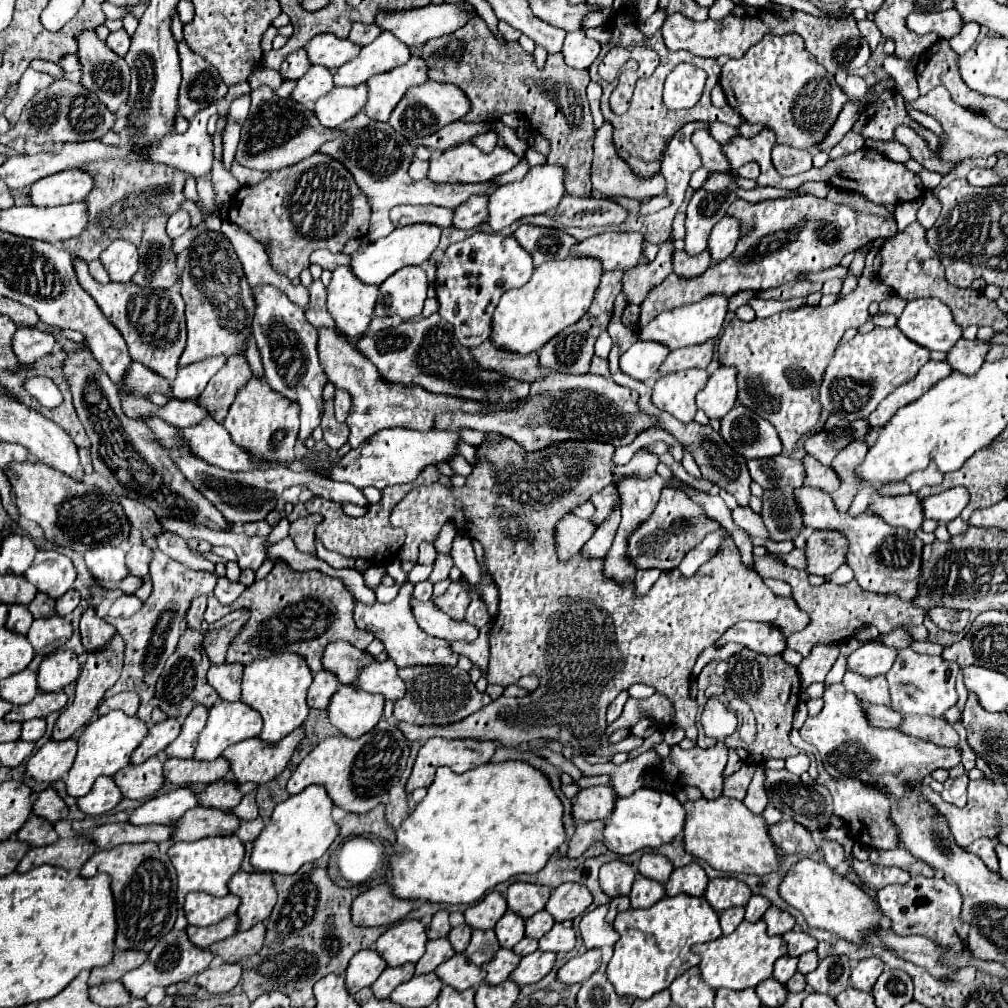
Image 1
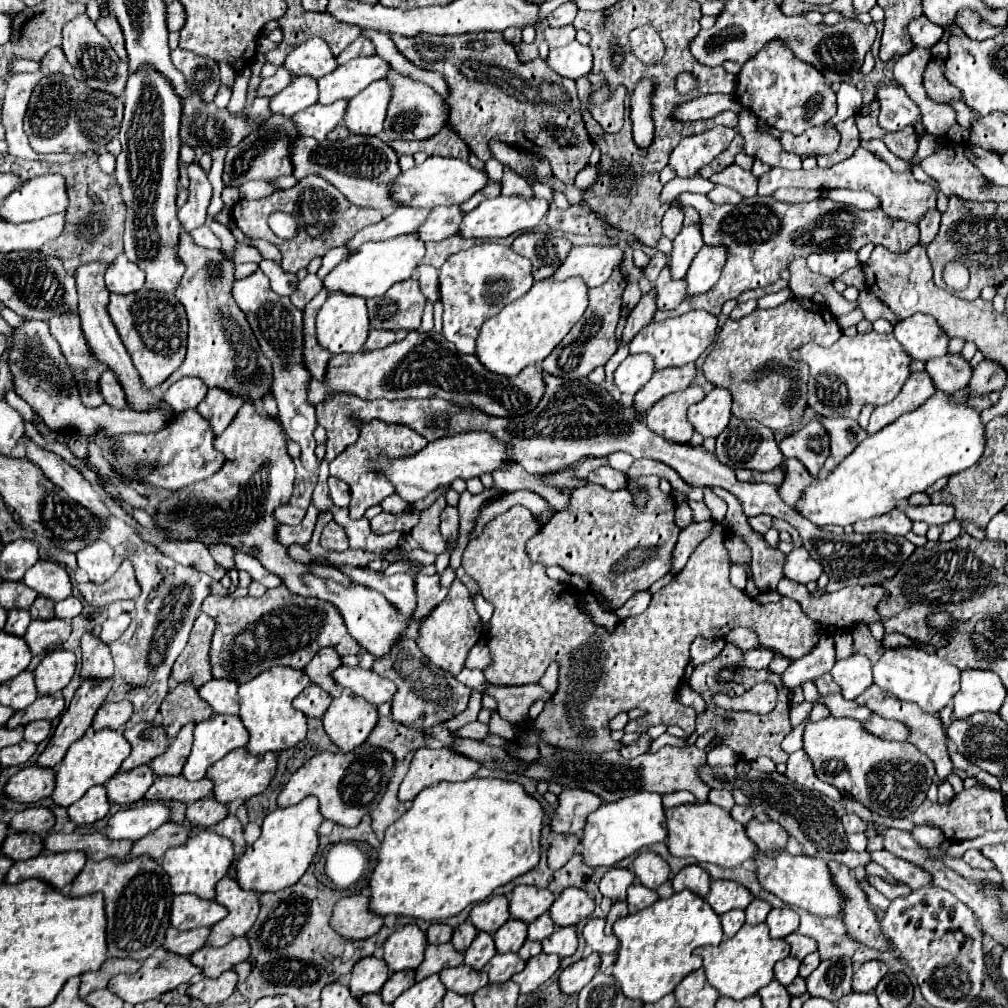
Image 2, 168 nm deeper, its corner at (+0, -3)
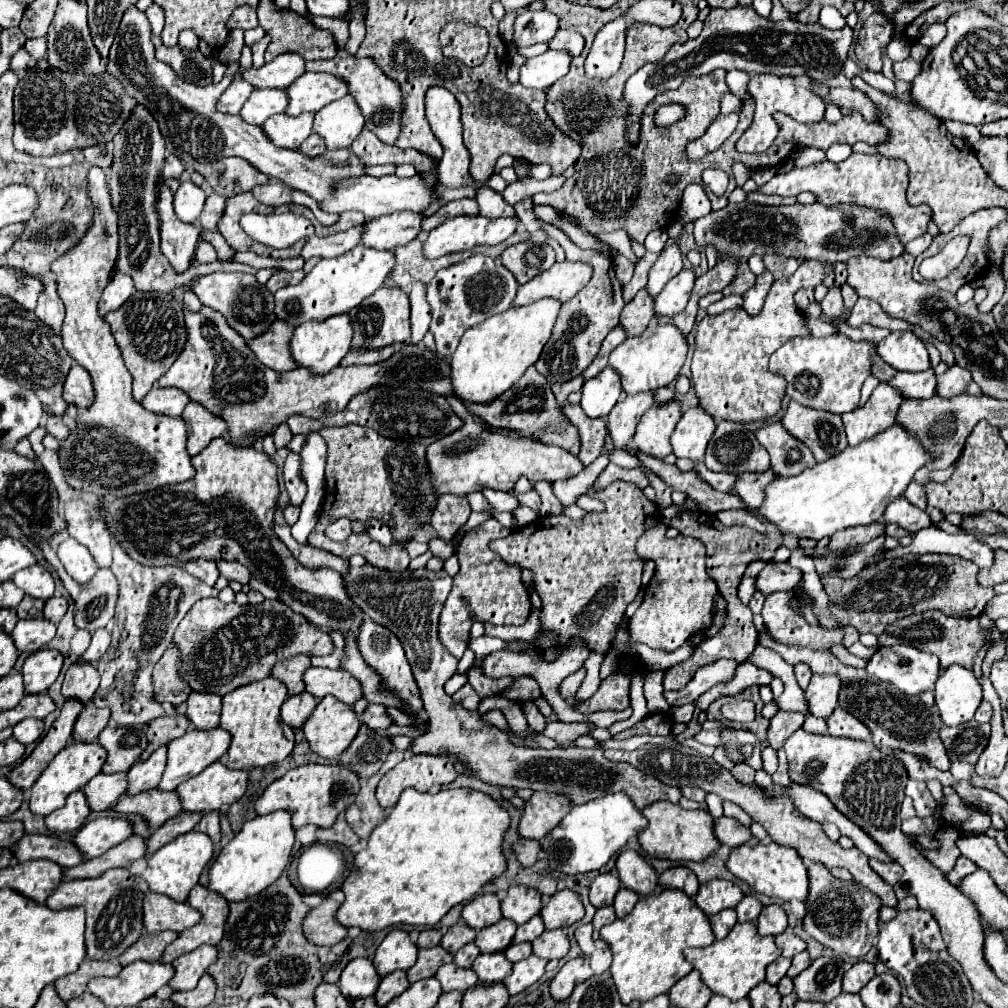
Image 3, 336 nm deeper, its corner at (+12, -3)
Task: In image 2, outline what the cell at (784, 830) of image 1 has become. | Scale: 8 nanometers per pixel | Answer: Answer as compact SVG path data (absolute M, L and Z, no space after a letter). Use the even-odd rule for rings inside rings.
M752 818L750 822L744 824L746 828L746 834L748 838L758 846L760 852L766 852L766 850L780 850L780 848L786 848L786 840L788 840L788 834L784 832L784 828L780 828L780 824L776 822L758 822L756 818Z

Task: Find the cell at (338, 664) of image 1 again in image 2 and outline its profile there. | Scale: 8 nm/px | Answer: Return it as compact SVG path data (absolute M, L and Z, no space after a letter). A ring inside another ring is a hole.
M322 648L312 662L304 668L304 674L308 674L308 678L312 680L312 684L318 684L320 688L324 688L328 694L334 694L338 690L336 684L332 684L332 670L336 670L340 666L340 656L336 656L336 652L332 652L332 648Z

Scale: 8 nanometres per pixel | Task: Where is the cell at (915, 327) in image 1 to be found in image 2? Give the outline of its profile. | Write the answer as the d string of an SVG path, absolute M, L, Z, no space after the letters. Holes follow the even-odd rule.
M916 314L896 324L894 336L910 358L922 362L944 356L950 342L950 338L940 332L940 326L924 314Z

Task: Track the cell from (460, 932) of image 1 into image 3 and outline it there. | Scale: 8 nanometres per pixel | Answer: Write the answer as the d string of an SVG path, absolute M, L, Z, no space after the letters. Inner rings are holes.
M460 922L460 924L452 926L452 928L448 928L448 932L442 936L440 946L446 948L450 954L454 954L454 952L458 952L464 944L472 942L474 936L476 936L476 930L472 930L470 926L466 926L466 924Z

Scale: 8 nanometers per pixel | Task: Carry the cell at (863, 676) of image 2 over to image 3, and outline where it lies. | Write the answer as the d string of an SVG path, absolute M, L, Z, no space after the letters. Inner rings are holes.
M814 674L804 690L812 716L828 718L838 704L842 680L836 674Z

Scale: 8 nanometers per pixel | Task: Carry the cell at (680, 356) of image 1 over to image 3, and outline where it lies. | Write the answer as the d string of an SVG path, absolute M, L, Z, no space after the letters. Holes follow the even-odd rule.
M654 390L640 392L636 396L626 396L608 414L608 430L616 448L626 448L634 436L640 416L654 404Z

